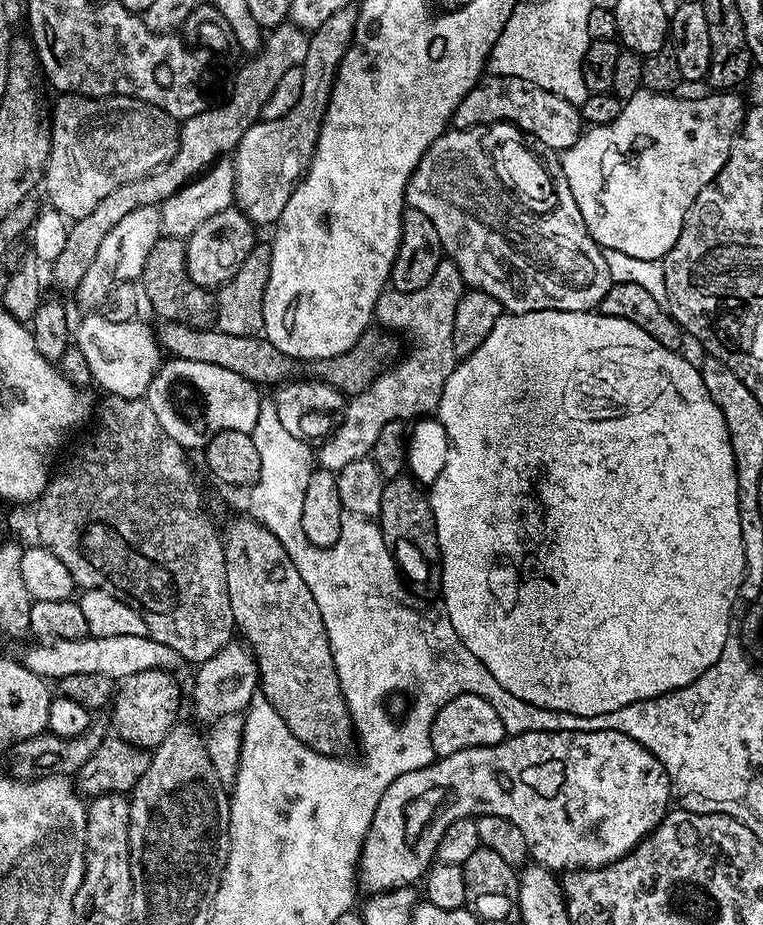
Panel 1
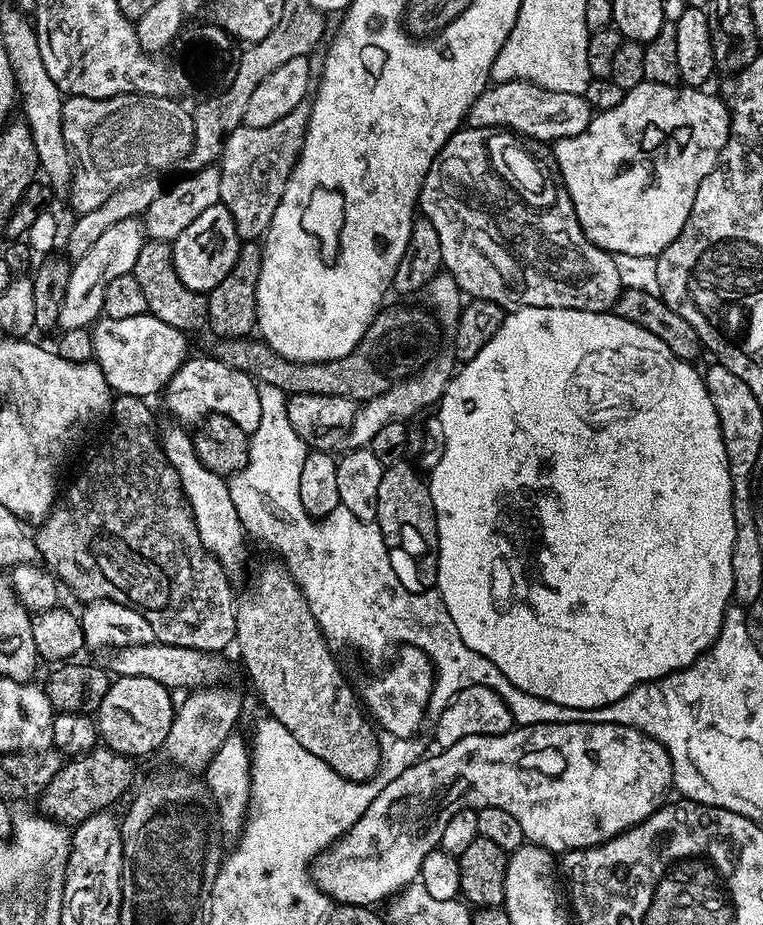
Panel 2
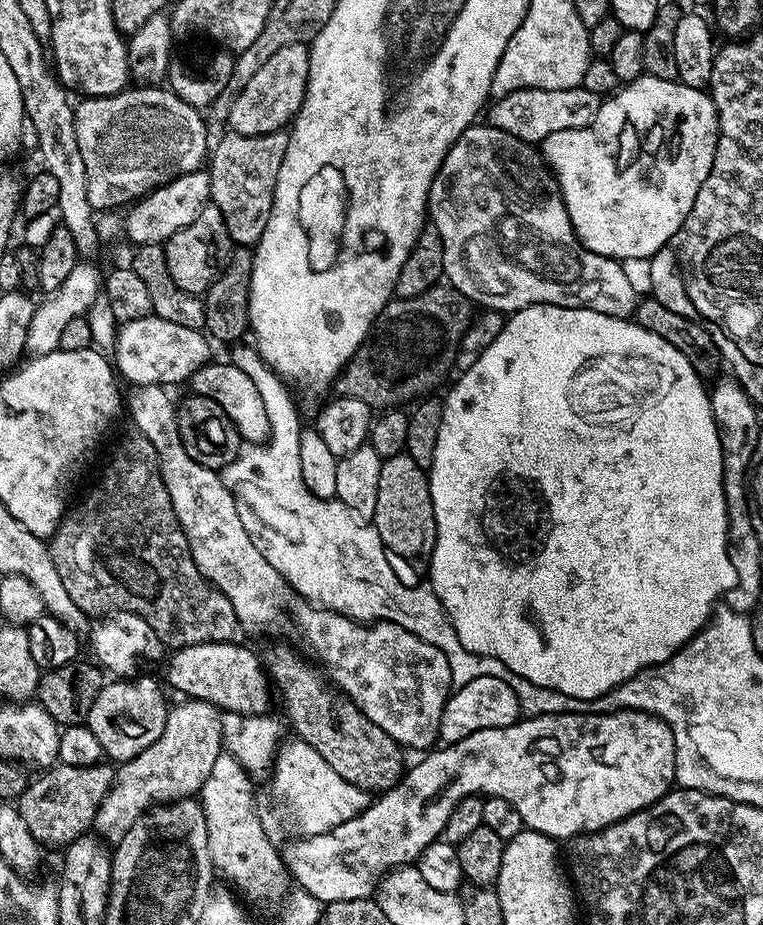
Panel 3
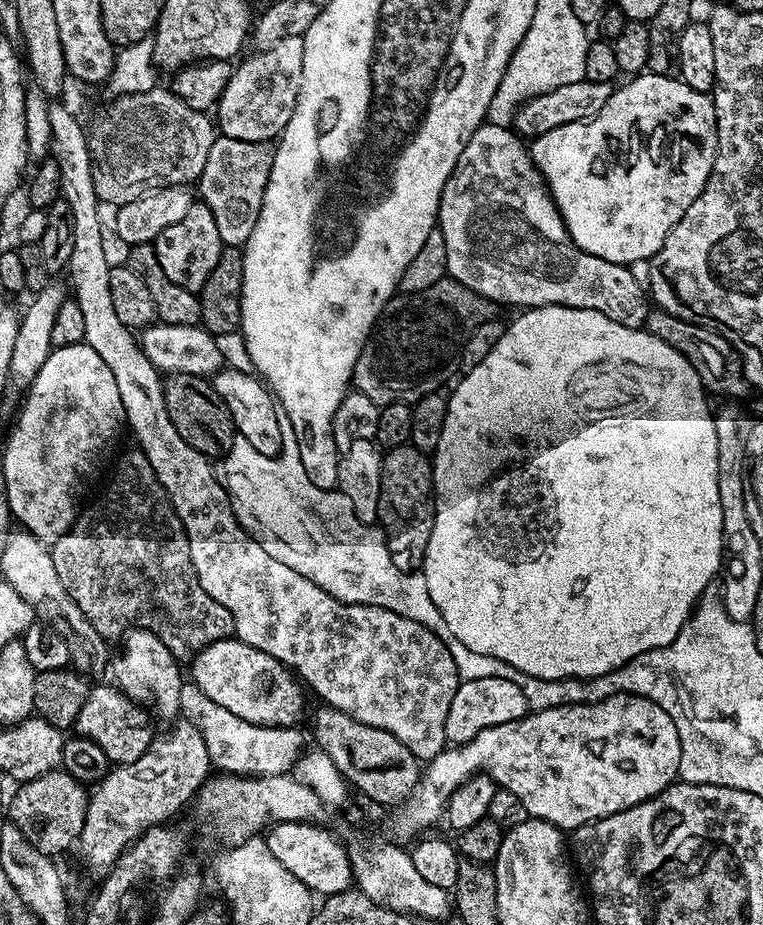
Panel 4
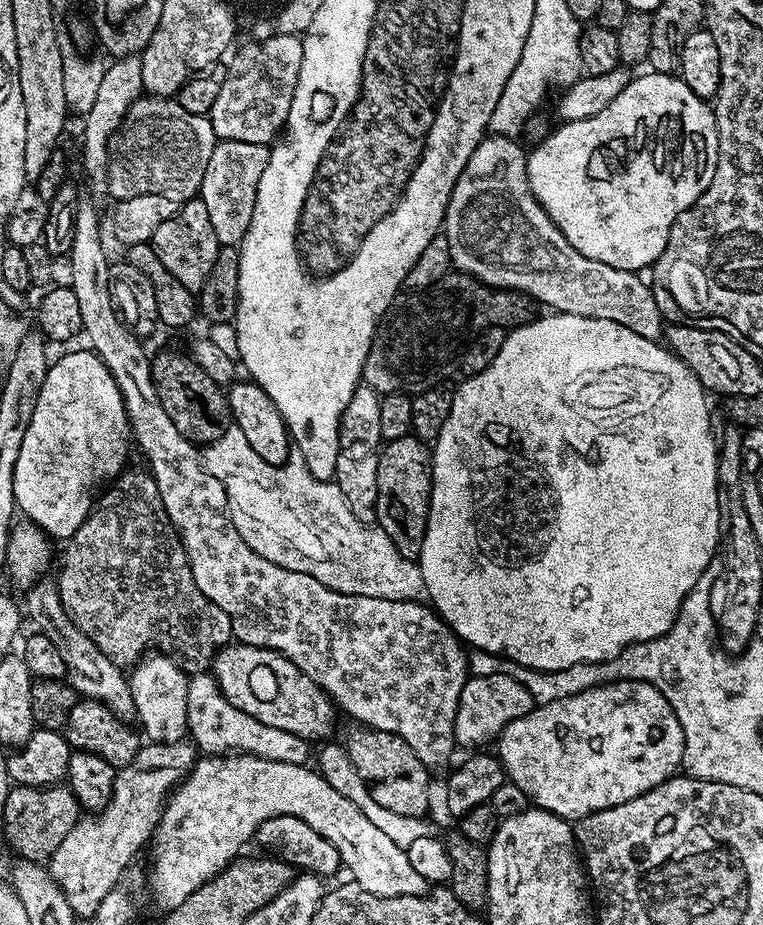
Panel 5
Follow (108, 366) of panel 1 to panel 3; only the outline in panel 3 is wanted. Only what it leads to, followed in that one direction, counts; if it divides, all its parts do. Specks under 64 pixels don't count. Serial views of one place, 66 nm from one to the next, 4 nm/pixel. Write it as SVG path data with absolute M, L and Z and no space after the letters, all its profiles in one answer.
M153 314L119 325L116 342L112 347L112 358L117 373L128 375L133 385L169 386L180 384L183 380L184 383L191 381L192 375L213 359L211 346L209 337L201 329L177 326Z

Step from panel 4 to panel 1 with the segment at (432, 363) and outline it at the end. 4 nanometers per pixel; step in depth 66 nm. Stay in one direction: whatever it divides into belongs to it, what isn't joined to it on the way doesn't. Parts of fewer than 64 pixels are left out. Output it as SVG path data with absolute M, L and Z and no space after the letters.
M164 322L159 326L161 327L158 328L160 346L169 357L190 362L210 362L210 366L222 366L222 370L234 370L234 374L242 374L242 378L257 386L265 386L264 384L283 386L301 378L320 380L324 384L334 386L334 390L343 392L348 398L370 387L381 372L397 363L401 355L400 344L395 340L397 337L388 330L365 332L351 350L337 356L300 360L297 356L282 354L282 350L278 350L278 346L271 344L263 335L222 334L217 332L215 327L191 328L178 322Z

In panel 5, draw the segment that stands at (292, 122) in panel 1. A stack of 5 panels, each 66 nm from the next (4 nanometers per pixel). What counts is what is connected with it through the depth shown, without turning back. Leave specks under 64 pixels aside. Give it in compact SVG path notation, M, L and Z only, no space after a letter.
M221 140L214 154L210 154L210 166L206 166L206 178L202 178L198 199L206 202L210 223L214 225L214 234L221 246L238 246L244 241L250 218L254 218L258 182L262 182L262 170L266 170L269 151L267 144L251 145L250 142Z

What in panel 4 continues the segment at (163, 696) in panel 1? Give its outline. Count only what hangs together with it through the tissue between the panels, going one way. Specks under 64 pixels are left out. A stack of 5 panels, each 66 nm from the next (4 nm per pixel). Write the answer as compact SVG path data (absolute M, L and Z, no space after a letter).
M100 684L97 688L96 685L89 687L88 697L82 710L78 710L74 728L79 735L90 738L90 742L98 742L98 746L102 746L106 758L113 765L129 764L142 758L142 754L146 754L151 746L154 739L153 717L145 705L131 700L118 687L109 684Z

